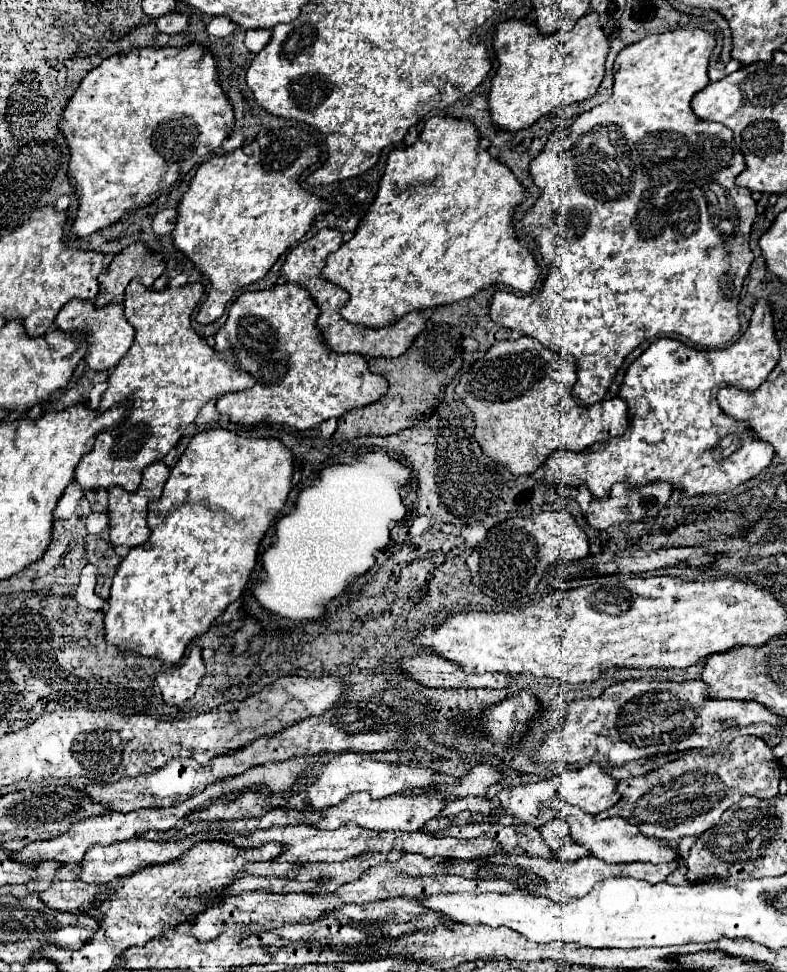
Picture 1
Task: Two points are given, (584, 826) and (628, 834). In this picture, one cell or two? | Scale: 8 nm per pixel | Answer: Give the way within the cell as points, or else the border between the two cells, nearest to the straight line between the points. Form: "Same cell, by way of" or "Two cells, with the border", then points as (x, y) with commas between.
Same cell, by way of (606, 832)

